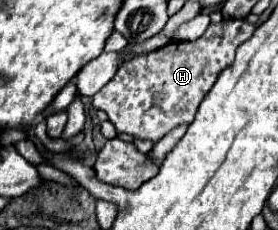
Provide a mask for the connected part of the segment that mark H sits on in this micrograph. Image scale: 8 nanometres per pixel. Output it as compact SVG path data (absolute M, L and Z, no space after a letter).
M222 20L218 24L210 24L208 30L194 42L174 40L156 52L130 58L130 62L122 62L116 76L98 94L94 94L92 104L96 106L96 110L104 110L108 114L110 122L116 126L118 132L126 132L126 134L132 134L134 138L158 142L174 126L188 124L194 120L202 98L214 86L218 74L232 64L236 48L244 40L248 40L254 34L254 30L256 30L256 24L250 24L246 20Z

